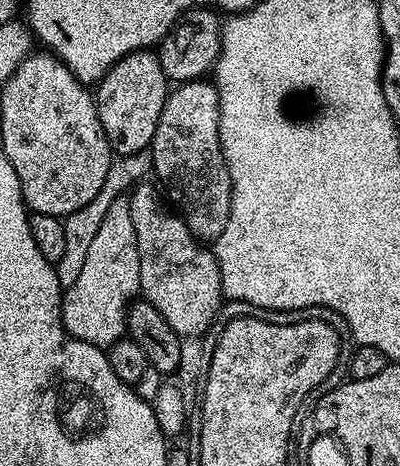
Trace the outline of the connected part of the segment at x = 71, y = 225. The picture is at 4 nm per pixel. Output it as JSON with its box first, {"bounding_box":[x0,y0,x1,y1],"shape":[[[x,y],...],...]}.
{"bounding_box":[54,148,153,288],"shape":[[[151,148],[140,149],[139,152],[116,157],[94,200],[65,216],[63,224],[66,247],[63,248],[63,254],[57,263],[54,263],[56,274],[59,276],[59,282],[63,288],[69,287],[78,278],[83,269],[83,263],[85,263],[88,247],[90,247],[92,239],[94,239],[112,202],[117,198],[124,197],[135,184],[146,179],[152,173],[152,169],[153,152]]]}

